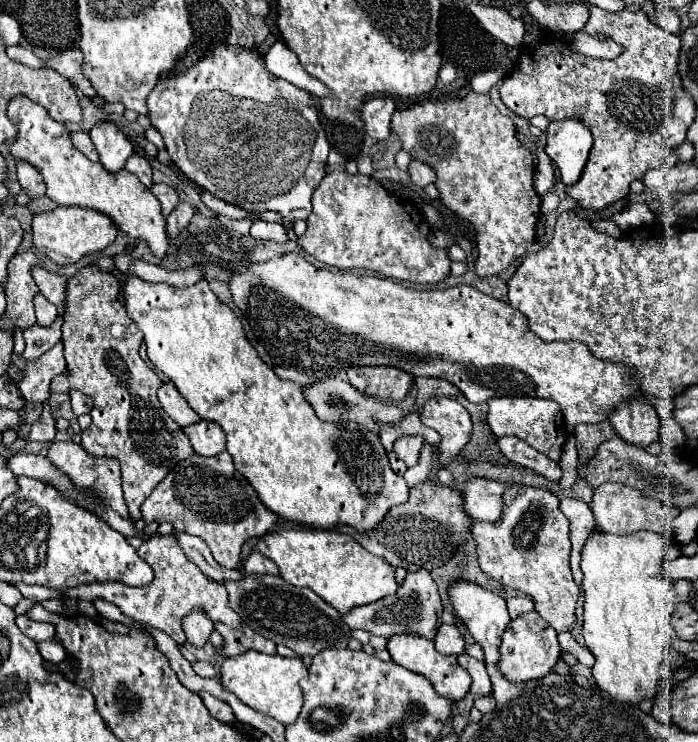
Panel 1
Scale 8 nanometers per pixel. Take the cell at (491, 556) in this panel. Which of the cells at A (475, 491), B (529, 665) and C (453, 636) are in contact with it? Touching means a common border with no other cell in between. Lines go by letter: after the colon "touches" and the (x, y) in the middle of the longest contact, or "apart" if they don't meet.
A: touches (501, 508)
B: touches (546, 621)
C: apart

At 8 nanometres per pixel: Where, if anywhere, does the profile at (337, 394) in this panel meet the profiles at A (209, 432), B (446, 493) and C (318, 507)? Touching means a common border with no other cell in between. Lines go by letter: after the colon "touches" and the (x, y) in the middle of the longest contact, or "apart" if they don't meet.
A: apart
B: apart
C: touches (335, 421)

